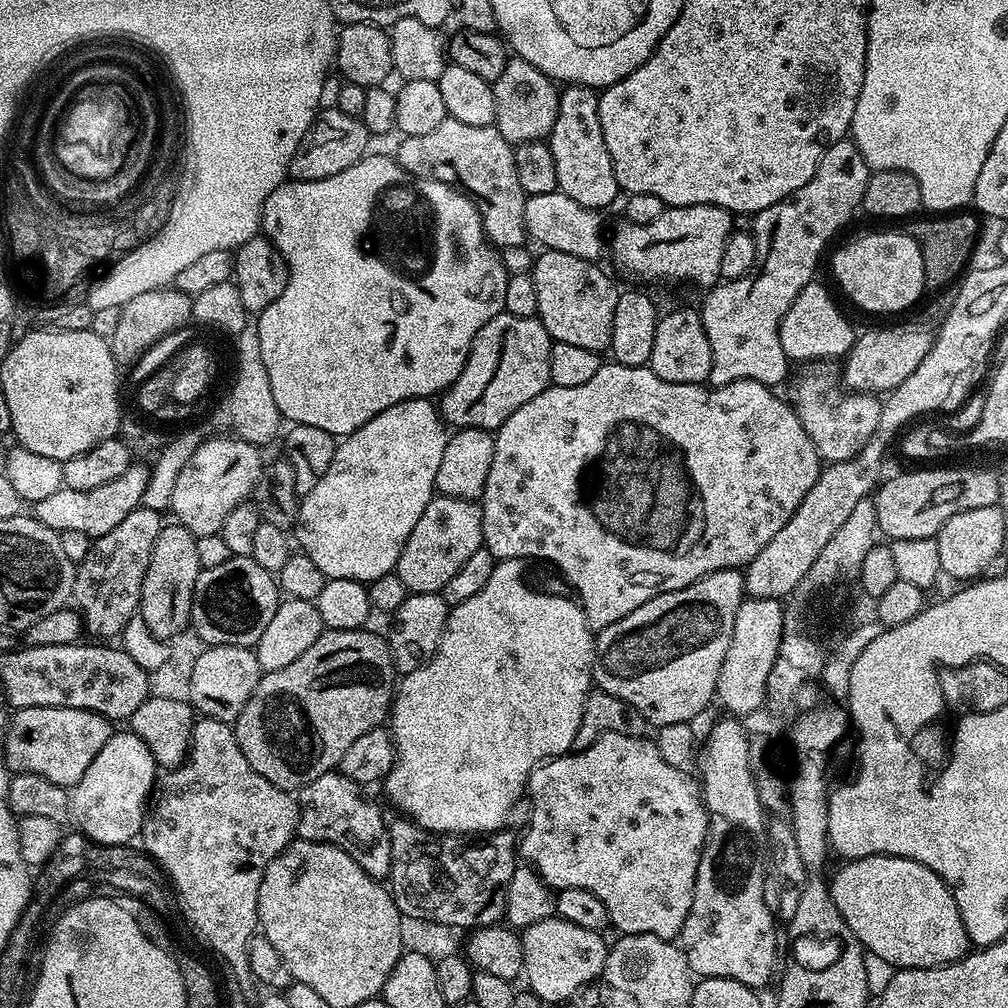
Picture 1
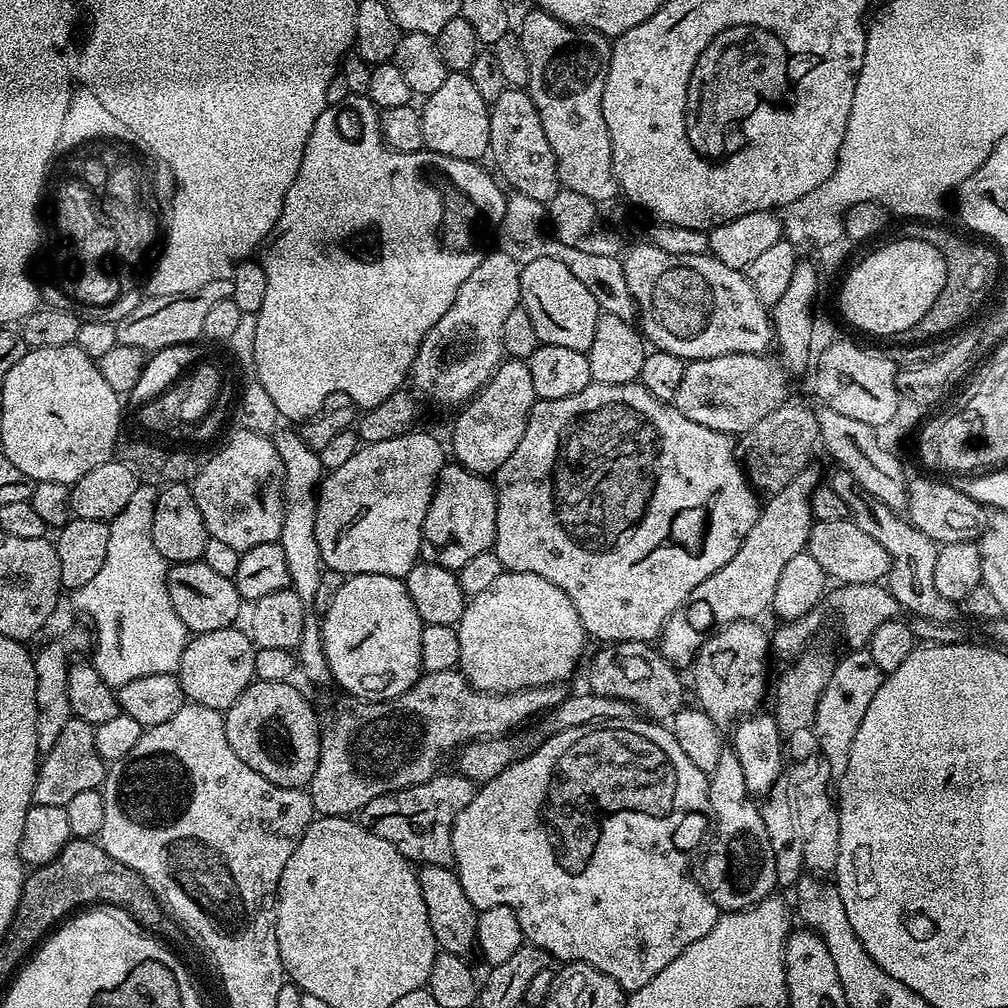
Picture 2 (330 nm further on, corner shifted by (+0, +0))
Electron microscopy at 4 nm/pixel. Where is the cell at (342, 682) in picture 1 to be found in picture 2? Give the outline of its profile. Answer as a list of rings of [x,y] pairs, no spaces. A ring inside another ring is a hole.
[[[253,679],[246,690],[224,712],[226,726],[226,742],[250,770],[258,770],[262,778],[270,778],[283,788],[304,788],[314,778],[314,770],[320,761],[320,734],[322,720],[316,717],[312,704],[295,688],[295,683],[283,680],[282,682],[266,682]]]

